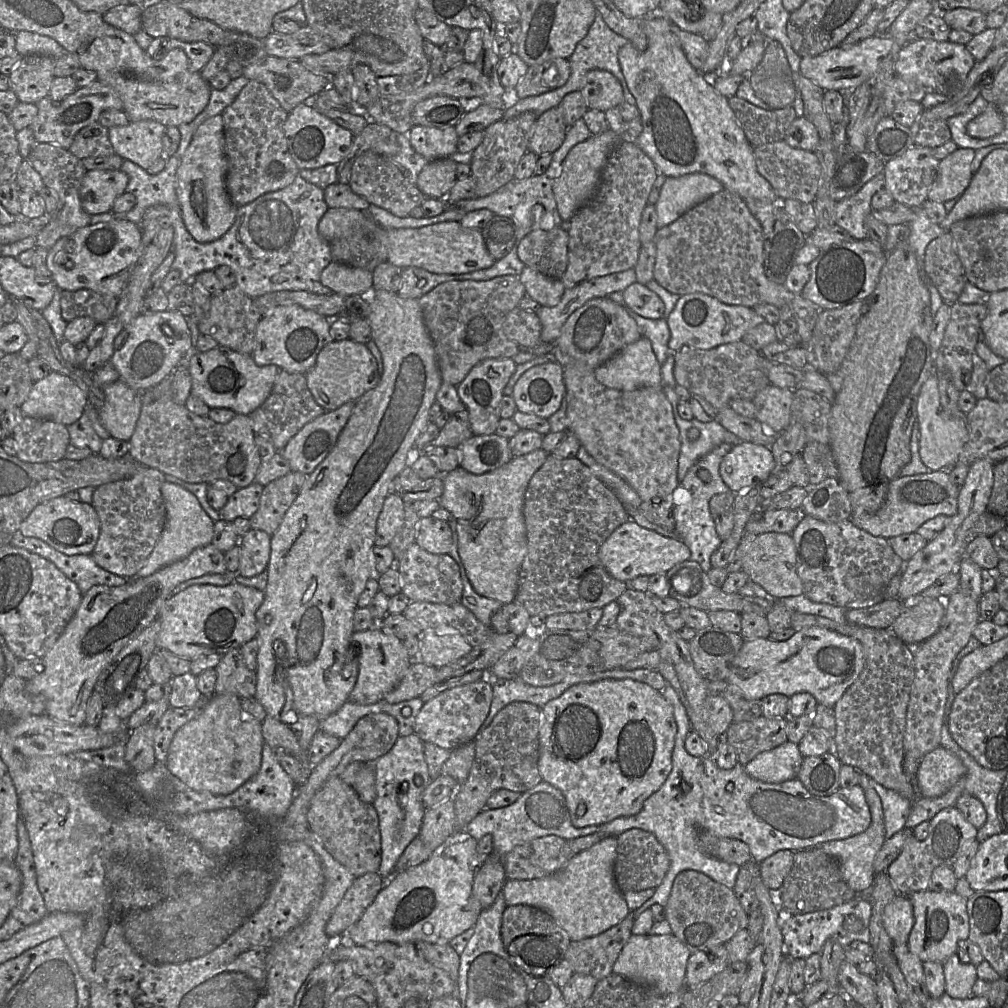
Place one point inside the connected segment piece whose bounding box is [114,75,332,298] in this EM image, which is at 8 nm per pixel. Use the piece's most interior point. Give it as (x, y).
(277, 233)

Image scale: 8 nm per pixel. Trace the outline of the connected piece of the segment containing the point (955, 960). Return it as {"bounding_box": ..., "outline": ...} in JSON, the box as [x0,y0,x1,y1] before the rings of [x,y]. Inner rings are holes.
{"bounding_box":[942,953,978,998],"outline":[[[957,953],[951,955],[942,965],[945,992],[952,998],[968,998],[973,984],[978,979],[976,966],[971,963],[963,963]]]}

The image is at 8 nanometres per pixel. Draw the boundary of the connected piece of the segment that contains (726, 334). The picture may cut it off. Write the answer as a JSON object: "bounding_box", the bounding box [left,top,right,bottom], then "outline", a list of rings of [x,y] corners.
{"bounding_box":[666,292,766,352],"outline":[[[701,292],[680,296],[666,320],[670,329],[669,348],[673,352],[683,347],[711,349],[737,342],[749,329],[766,321],[751,307],[726,304]]]}

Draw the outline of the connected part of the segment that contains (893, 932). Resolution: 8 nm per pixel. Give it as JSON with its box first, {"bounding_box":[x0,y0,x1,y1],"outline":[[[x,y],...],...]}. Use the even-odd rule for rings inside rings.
{"bounding_box":[883,894,914,944],"outline":[[[897,894],[884,908],[883,925],[895,944],[907,944],[914,925],[913,906],[909,897]]]}

